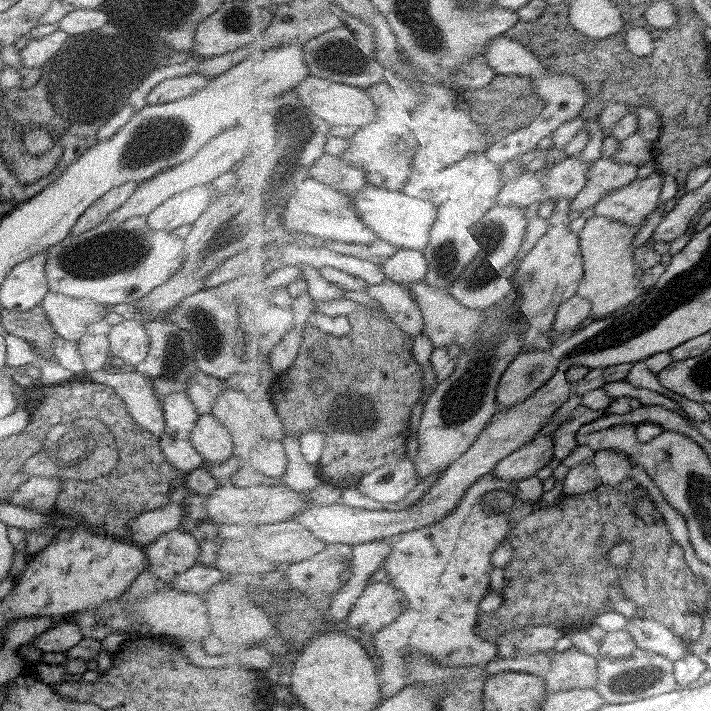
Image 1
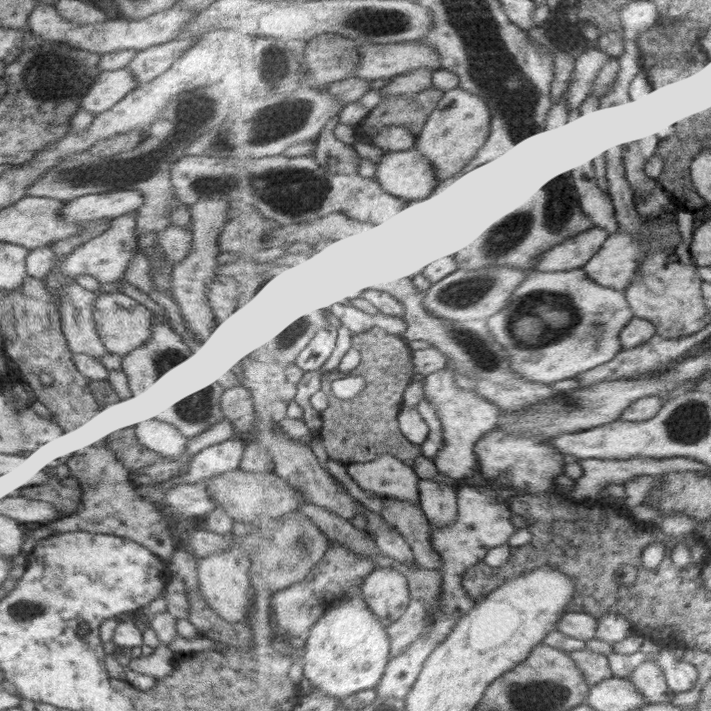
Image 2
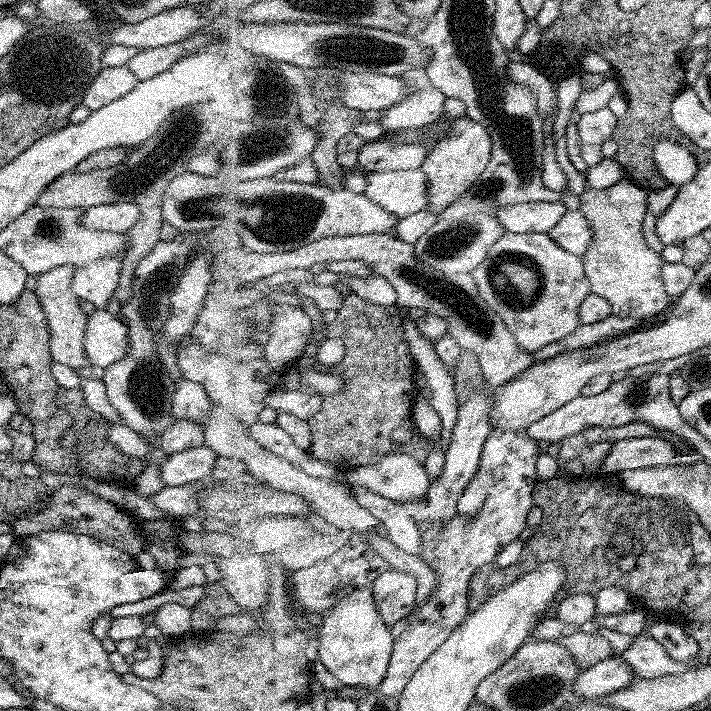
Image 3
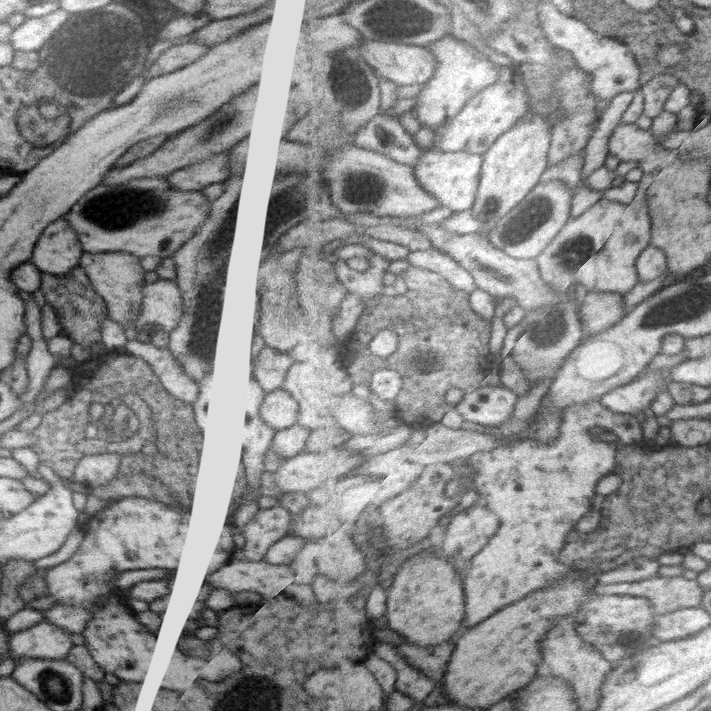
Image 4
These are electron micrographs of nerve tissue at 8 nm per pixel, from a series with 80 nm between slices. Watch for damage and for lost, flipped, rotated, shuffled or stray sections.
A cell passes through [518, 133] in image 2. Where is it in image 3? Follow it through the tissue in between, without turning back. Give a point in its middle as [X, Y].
[470, 64]

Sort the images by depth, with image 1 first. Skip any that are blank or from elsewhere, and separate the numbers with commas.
1, 4, 3, 2

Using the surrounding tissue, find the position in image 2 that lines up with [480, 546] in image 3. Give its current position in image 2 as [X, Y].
[462, 547]

